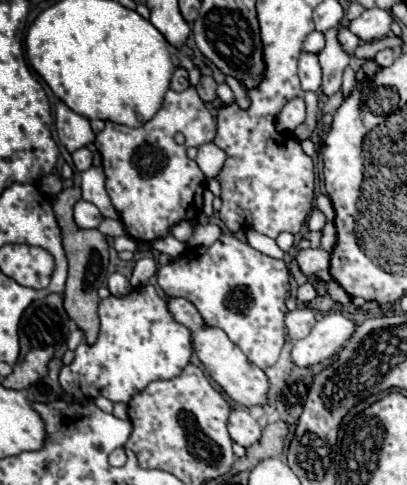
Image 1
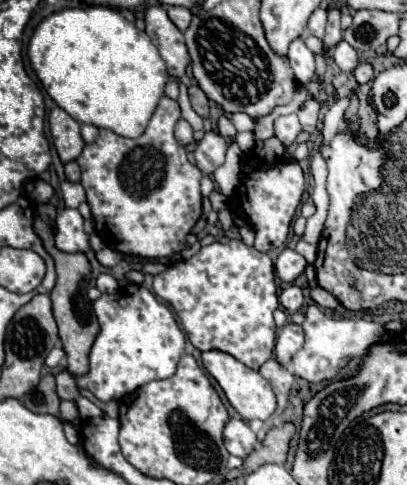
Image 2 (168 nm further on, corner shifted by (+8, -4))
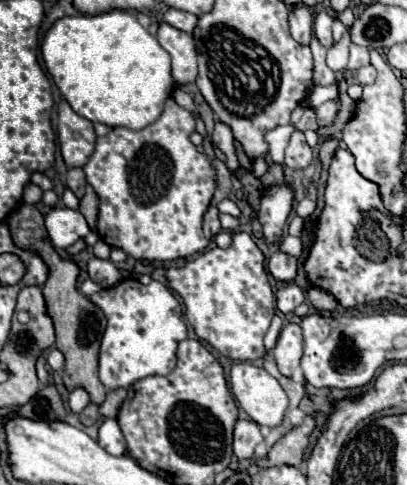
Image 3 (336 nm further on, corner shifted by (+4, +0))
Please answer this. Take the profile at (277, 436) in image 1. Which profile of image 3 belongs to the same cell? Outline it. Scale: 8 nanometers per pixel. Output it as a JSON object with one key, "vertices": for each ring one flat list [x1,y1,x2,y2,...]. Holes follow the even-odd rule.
{"vertices":[[306,416,300,426,292,428,286,436,282,436,272,446,272,450,268,452,268,456,264,460,266,466,282,466,282,464,298,466,304,456,304,450,308,446,308,436,312,430,314,430,314,418]]}

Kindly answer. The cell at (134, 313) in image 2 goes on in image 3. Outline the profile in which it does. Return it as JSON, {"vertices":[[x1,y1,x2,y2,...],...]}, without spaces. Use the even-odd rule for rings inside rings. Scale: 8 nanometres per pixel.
{"vertices":[[122,280,118,286,100,290,90,296,90,300,102,308,102,312,108,318,106,332,102,336,99,350,98,374,102,384,108,390,116,388,128,388,136,380,142,380,146,376,166,376,176,366,176,348,186,338,186,324,182,320,182,308,168,286,152,280,148,286,140,284,138,280]]}

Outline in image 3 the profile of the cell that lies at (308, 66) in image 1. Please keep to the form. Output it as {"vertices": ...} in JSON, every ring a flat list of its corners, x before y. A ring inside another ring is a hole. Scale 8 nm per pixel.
{"vertices":[[294,6,290,12,290,34,296,42,310,46,312,40,312,10,306,6]]}

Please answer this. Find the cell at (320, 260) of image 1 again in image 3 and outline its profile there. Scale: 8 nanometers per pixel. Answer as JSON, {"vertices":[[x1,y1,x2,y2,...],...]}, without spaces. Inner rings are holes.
{"vertices":[[280,250,274,252,272,258,268,260,268,272,282,282,292,282,296,276,296,268,298,268,298,258]]}

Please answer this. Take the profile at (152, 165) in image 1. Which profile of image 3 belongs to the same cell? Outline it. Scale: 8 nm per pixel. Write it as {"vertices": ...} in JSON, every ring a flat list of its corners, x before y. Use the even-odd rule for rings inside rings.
{"vertices":[[168,98,164,110,156,122,142,130,112,128,106,136,96,140,96,148,90,160,84,164,86,180,100,198,98,234,116,248,122,248,136,260,176,260,202,252,208,246,208,238,202,234,202,216,212,200,216,178,210,160,196,150,188,134,194,130,194,118,188,110,178,106,174,98]]}

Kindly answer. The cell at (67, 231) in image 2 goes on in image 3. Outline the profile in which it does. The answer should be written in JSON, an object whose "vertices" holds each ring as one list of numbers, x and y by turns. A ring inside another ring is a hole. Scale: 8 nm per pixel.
{"vertices":[[52,208,46,214,46,230,48,230,48,236,56,248,68,248,78,240,84,240,88,246,94,246,98,242,98,234,86,224,84,216,72,208]]}

